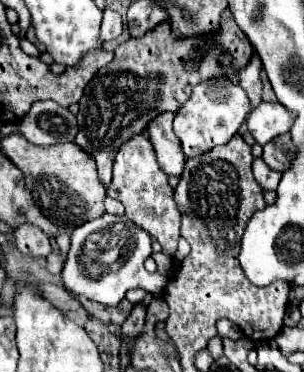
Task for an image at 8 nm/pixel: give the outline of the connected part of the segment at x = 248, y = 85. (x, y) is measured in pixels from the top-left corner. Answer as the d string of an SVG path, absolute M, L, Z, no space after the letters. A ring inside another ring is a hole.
M253 53L253 57L249 59L249 63L239 71L239 85L249 95L249 101L251 101L253 109L261 103L261 81L259 81L261 67L263 67L261 59L257 57L257 53Z

